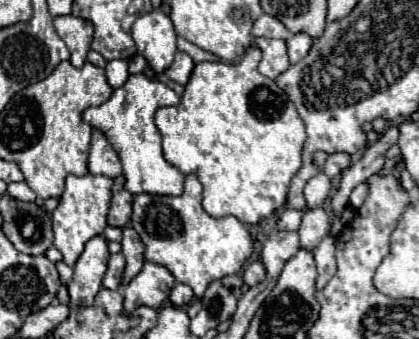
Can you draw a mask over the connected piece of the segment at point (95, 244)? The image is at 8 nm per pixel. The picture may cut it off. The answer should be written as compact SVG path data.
M97 235L85 243L85 249L81 257L77 259L73 267L73 279L67 283L69 295L71 295L71 305L79 307L89 307L101 289L101 281L107 269L107 241Z

